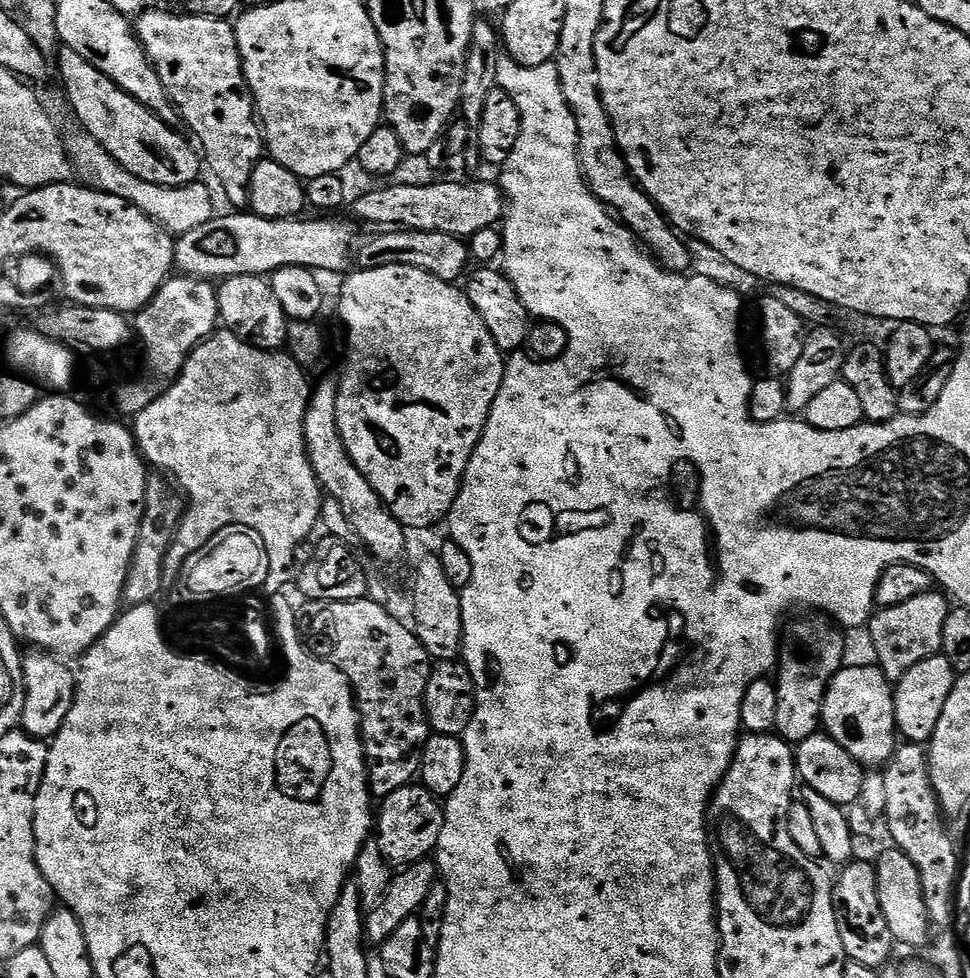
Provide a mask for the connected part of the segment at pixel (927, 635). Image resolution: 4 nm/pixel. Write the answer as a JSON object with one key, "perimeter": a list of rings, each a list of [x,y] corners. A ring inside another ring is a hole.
{"perimeter":[[[929,590],[902,602],[898,606],[879,609],[867,625],[872,635],[872,648],[876,651],[875,663],[890,682],[898,681],[910,666],[918,666],[926,658],[937,655],[942,649],[942,630],[950,611],[950,600],[943,591]]]}

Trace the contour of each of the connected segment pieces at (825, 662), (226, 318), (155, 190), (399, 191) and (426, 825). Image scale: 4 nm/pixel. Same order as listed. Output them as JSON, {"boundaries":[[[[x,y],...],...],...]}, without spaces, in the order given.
{"boundaries":[[[[824,614],[809,616],[812,616],[809,620],[796,620],[789,628],[787,625],[778,648],[778,667],[774,672],[778,694],[776,732],[780,739],[789,742],[799,742],[817,735],[822,724],[824,695],[828,692],[828,683],[846,664],[845,633],[838,627],[837,621]]],[[[230,276],[219,285],[218,306],[223,327],[256,348],[280,350],[290,340],[290,319],[263,276]]],[[[84,138],[80,144],[80,157],[77,158],[76,164],[80,167],[79,179],[85,185],[106,194],[114,194],[138,206],[138,210],[145,212],[156,224],[161,224],[173,237],[179,238],[190,230],[198,230],[198,226],[206,226],[206,222],[214,219],[214,213],[217,211],[216,204],[212,201],[212,192],[204,182],[187,184],[181,188],[167,188],[154,182],[142,182],[142,178],[134,178],[134,174],[123,168],[97,140]]],[[[444,180],[441,184],[382,186],[364,198],[351,201],[350,208],[358,219],[368,224],[391,226],[396,230],[413,228],[461,238],[473,238],[480,231],[496,228],[506,215],[504,191],[499,183],[459,184],[456,180]]],[[[413,782],[379,801],[374,816],[374,843],[389,865],[409,866],[429,859],[444,834],[444,804],[423,783]]]]}

